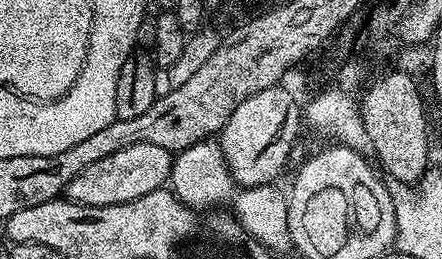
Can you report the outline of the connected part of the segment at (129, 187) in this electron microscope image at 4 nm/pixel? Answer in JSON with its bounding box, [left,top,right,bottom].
[66,143,172,207]

